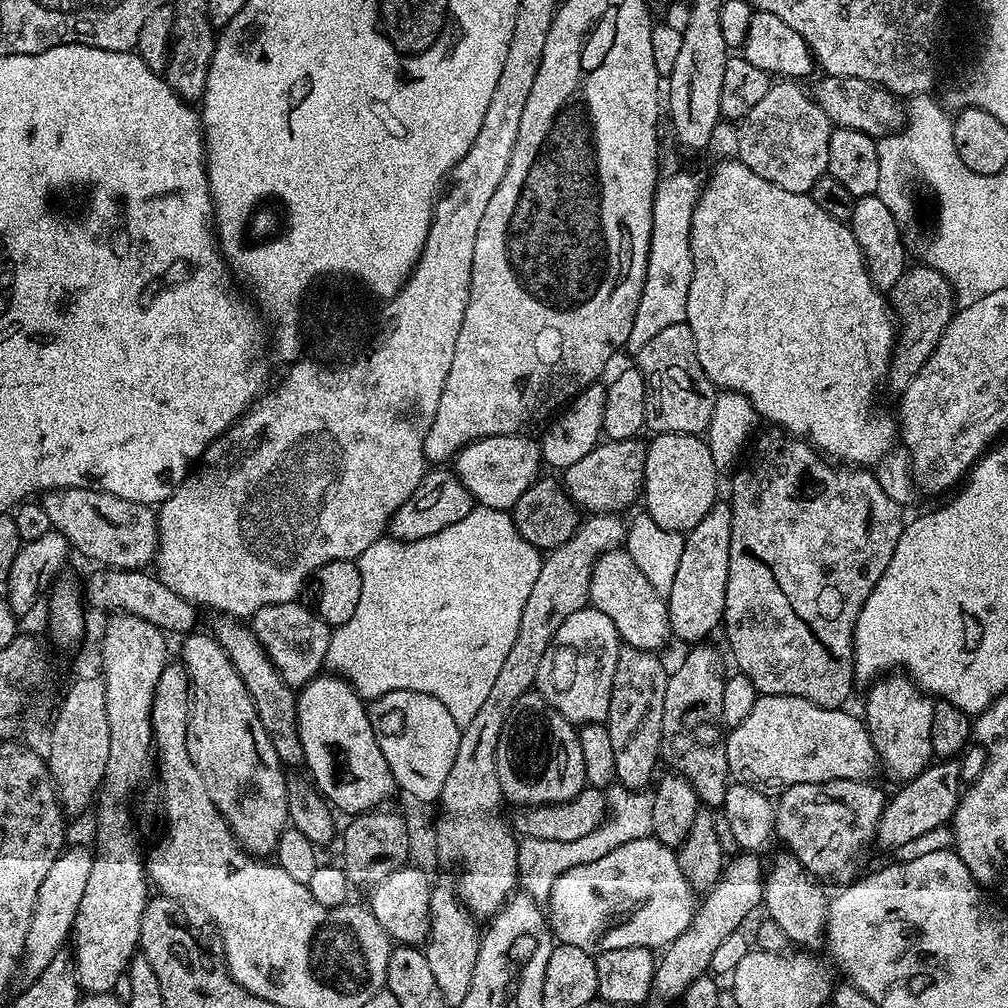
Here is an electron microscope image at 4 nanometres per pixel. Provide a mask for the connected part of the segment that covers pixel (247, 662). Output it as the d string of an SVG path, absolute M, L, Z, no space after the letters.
M225 614L217 615L215 619L210 627L211 635L216 637L222 650L226 650L230 662L234 662L234 670L238 670L246 690L250 690L254 698L254 710L258 710L258 722L262 722L262 730L266 730L280 763L285 766L303 765L302 738L296 713L297 693L284 681L282 674L278 674L274 662L270 662L266 650L243 619Z

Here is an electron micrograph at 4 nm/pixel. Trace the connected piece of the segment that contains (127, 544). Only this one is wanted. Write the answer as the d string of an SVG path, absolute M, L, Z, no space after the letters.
M49 488L43 496L42 503L53 529L63 534L75 551L77 548L86 559L93 560L96 566L144 570L155 561L160 541L160 521L155 507L130 502L98 488Z

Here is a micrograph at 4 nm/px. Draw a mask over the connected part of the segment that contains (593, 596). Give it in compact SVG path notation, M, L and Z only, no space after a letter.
M623 547L610 550L596 559L588 598L591 607L602 610L602 614L614 622L621 641L627 647L656 652L669 643L668 605L665 597L656 592L650 582L646 582L646 574L634 566L634 558L630 558Z

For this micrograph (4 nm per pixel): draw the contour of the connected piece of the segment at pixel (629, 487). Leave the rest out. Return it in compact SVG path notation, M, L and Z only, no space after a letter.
M643 439L609 440L596 445L586 458L578 458L574 466L563 469L562 483L577 509L588 514L623 513L632 503L639 501L644 487L646 444Z

